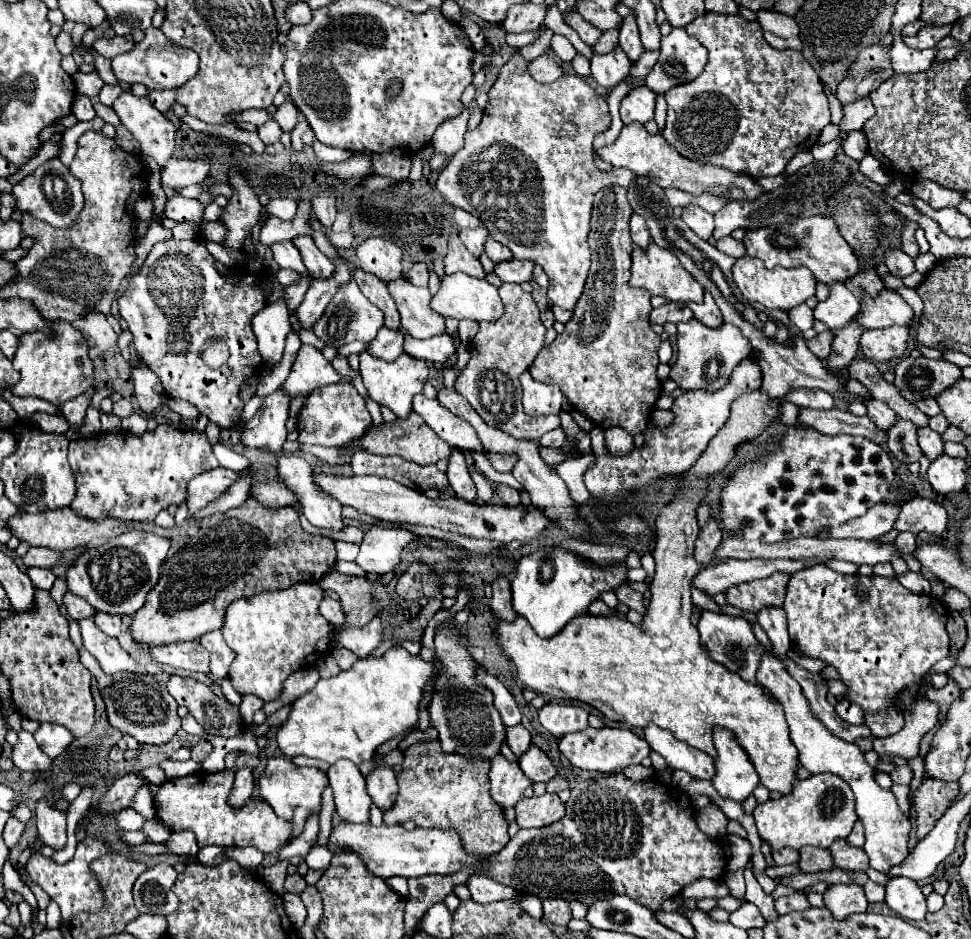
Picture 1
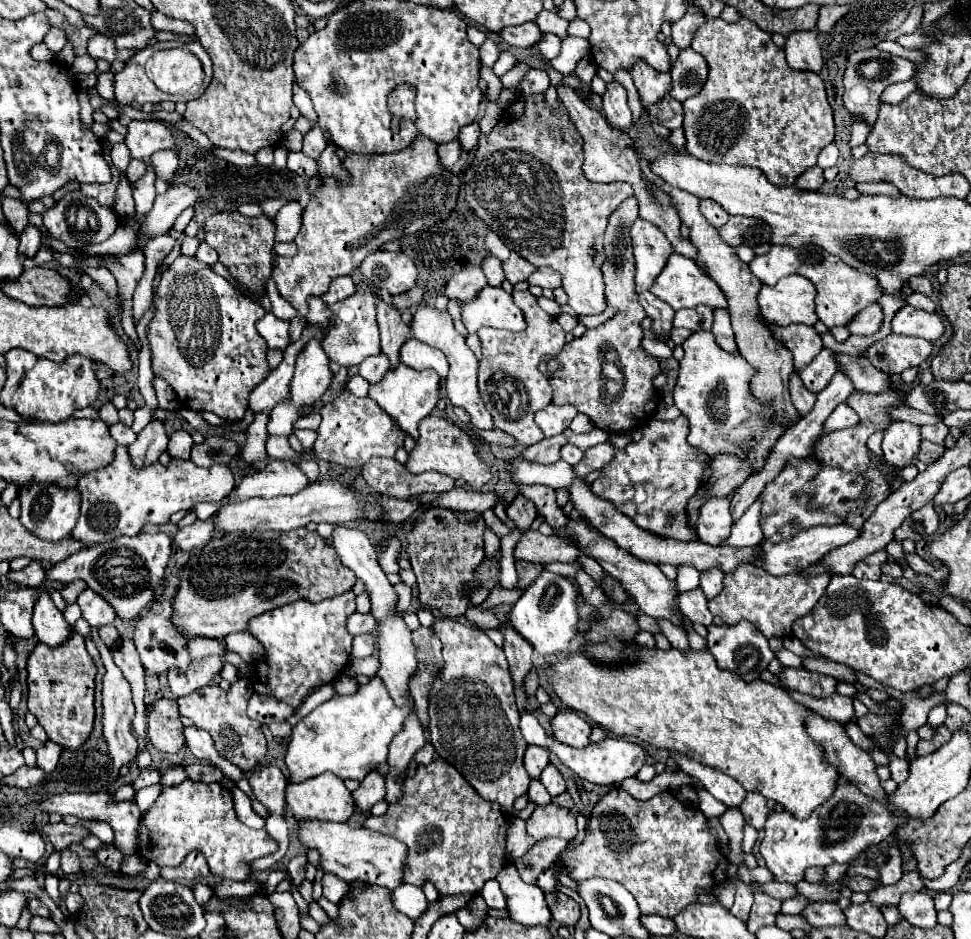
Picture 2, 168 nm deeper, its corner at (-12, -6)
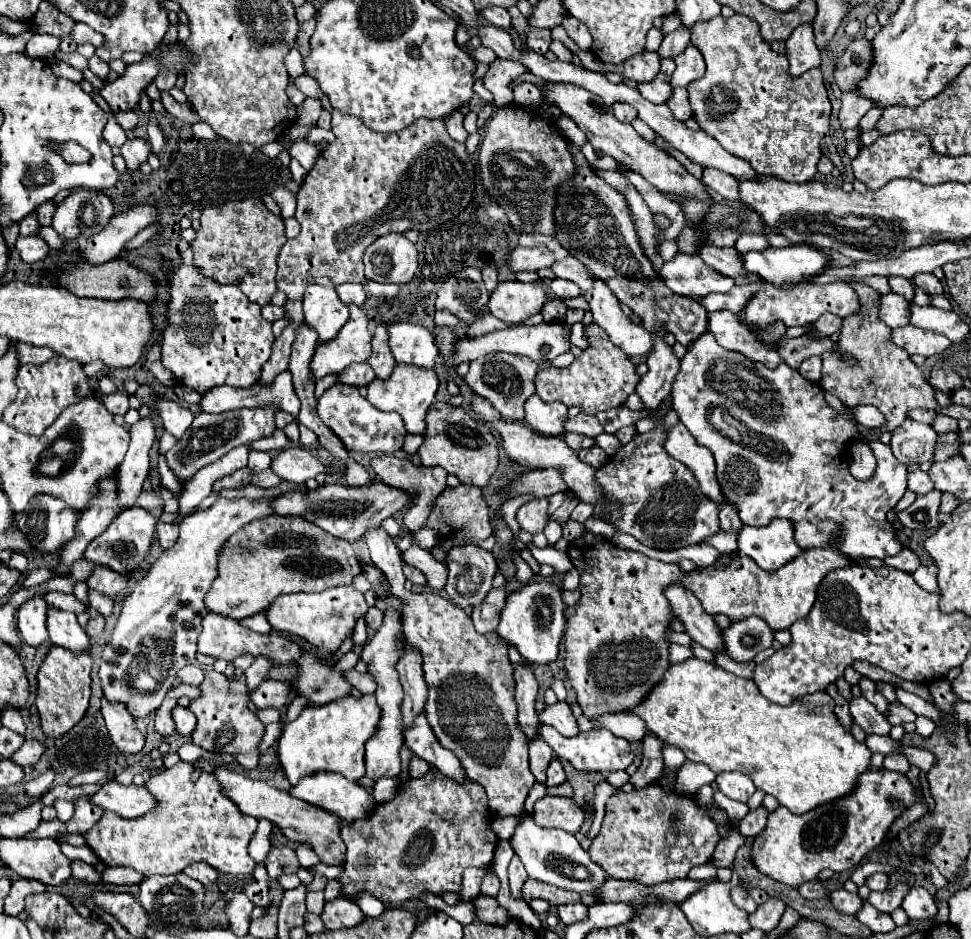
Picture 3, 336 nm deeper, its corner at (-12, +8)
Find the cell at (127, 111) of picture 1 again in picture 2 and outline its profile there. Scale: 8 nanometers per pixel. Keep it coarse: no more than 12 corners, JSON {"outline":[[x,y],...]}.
{"outline":[[132,120],[126,134],[130,158],[148,162],[166,148],[172,132],[162,122]]}

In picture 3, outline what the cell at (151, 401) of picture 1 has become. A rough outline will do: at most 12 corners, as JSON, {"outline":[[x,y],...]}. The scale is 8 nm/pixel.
{"outline":[[156,424],[130,428],[130,448],[118,472],[124,508],[136,504],[150,472]]}

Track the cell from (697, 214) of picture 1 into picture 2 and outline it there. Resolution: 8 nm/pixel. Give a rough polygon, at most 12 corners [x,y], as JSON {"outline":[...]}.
{"outline":[[702,200],[700,212],[714,228],[730,218],[714,200]]}

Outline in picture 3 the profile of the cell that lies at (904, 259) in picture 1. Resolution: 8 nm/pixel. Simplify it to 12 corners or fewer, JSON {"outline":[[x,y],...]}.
{"outline":[[934,274],[914,276],[926,294],[942,294],[942,284]]}

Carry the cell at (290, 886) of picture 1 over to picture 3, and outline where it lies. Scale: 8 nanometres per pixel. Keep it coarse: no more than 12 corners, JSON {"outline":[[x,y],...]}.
{"outline":[[274,848],[270,876],[294,874],[300,862],[292,848]]}

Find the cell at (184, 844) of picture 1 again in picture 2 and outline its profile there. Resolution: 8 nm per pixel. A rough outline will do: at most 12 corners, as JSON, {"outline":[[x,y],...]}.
{"outline":[[190,852],[178,868],[164,868],[166,880],[198,880],[210,868],[200,852]]}

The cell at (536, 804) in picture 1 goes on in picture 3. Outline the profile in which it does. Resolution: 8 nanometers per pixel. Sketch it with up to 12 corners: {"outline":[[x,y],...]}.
{"outline":[[544,796],[532,818],[576,834],[584,810],[572,798]]}

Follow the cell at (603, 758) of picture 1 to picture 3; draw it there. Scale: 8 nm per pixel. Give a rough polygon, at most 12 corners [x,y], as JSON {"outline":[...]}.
{"outline":[[540,724],[538,736],[580,772],[626,770],[628,740],[594,728],[572,738]]}

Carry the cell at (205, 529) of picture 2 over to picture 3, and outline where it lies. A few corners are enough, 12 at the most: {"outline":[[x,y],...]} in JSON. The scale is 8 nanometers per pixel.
{"outline":[[158,520],[156,534],[162,550],[174,546],[178,524]]}

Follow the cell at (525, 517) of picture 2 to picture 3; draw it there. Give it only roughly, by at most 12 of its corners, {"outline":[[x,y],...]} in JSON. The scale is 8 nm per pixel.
{"outline":[[534,498],[516,514],[530,534],[546,524],[546,498]]}

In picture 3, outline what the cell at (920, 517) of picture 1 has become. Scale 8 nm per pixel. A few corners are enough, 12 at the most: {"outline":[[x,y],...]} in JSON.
{"outline":[[940,490],[918,496],[898,512],[910,530],[932,532],[940,524]]}

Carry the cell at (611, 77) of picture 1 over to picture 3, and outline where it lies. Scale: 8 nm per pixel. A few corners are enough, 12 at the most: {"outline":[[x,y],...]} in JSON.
{"outline":[[614,102],[612,110],[620,122],[632,122],[636,108]]}

